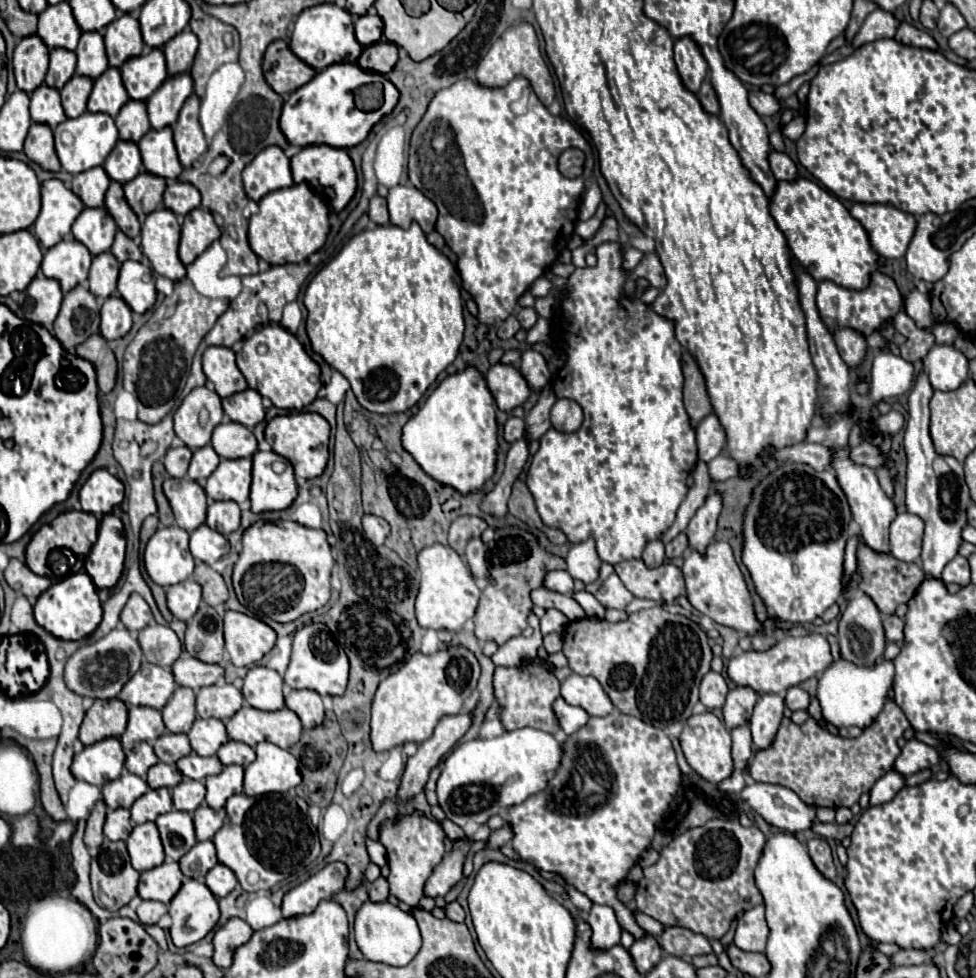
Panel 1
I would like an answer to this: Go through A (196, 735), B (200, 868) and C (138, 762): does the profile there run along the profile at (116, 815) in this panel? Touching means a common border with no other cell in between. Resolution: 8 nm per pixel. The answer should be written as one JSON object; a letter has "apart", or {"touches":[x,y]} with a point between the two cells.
{"A":"apart","B":"apart","C":"apart"}

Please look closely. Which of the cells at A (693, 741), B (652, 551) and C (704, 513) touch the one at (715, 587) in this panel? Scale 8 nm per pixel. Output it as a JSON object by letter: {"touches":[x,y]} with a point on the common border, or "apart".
{"A":"apart","B":"apart","C":{"touches":[701,551]}}

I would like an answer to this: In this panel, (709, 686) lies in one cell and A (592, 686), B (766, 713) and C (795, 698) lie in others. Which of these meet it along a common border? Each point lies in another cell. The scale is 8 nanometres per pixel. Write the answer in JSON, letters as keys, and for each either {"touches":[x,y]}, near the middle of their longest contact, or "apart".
{"A":"apart","B":"apart","C":"apart"}

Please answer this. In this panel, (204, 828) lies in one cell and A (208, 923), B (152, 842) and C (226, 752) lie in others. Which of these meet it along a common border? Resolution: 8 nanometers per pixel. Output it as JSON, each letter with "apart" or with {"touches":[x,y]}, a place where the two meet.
{"A":"apart","B":"apart","C":"apart"}

